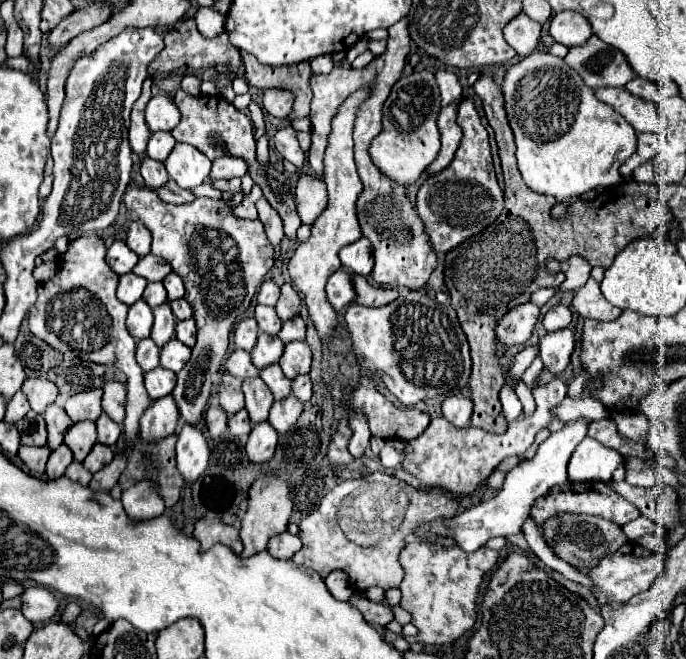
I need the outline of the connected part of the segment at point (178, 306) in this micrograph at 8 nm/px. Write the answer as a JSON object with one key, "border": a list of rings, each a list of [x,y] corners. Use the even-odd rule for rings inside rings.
{"border":[[[184,298],[170,302],[170,308],[172,308],[172,312],[174,312],[174,316],[176,316],[178,320],[188,320],[188,318],[192,318],[192,308],[190,308],[190,304],[188,304]]]}

